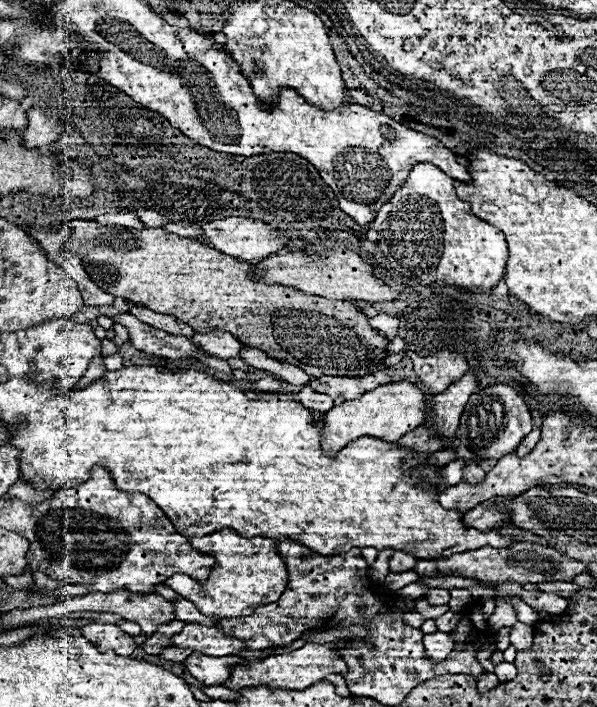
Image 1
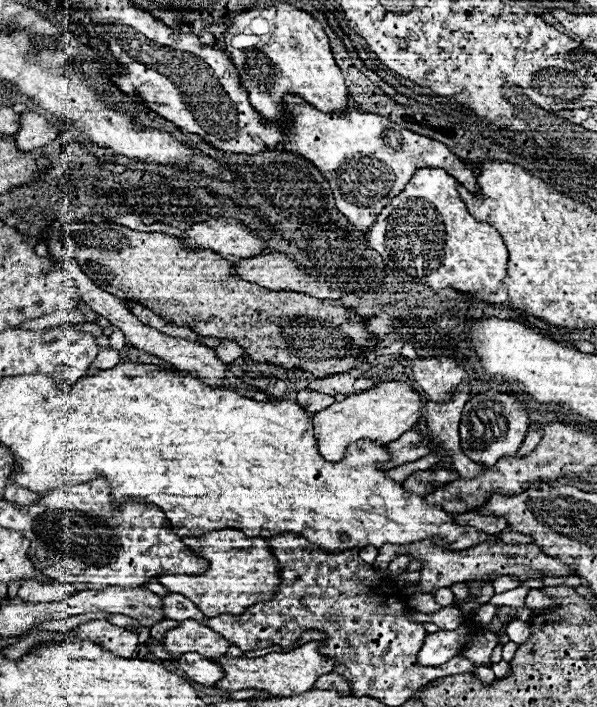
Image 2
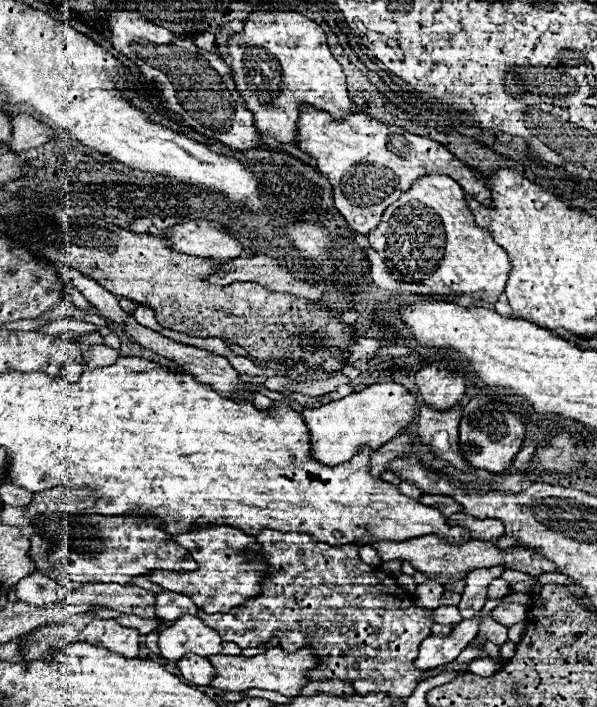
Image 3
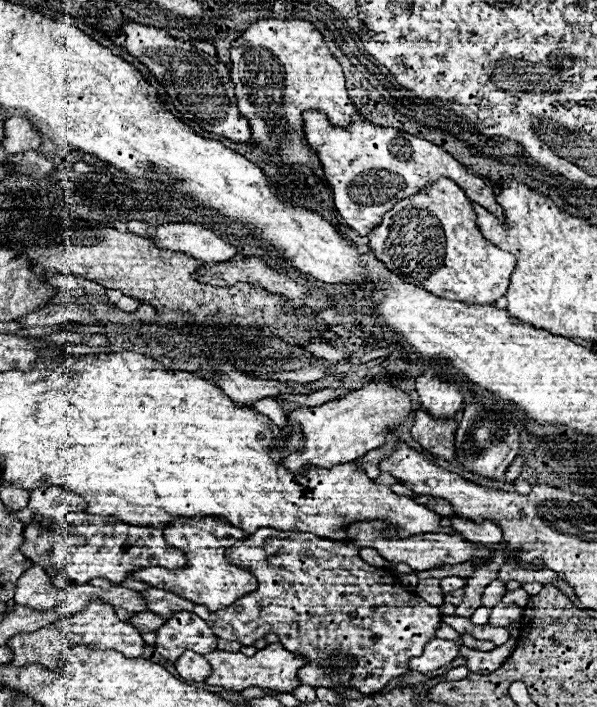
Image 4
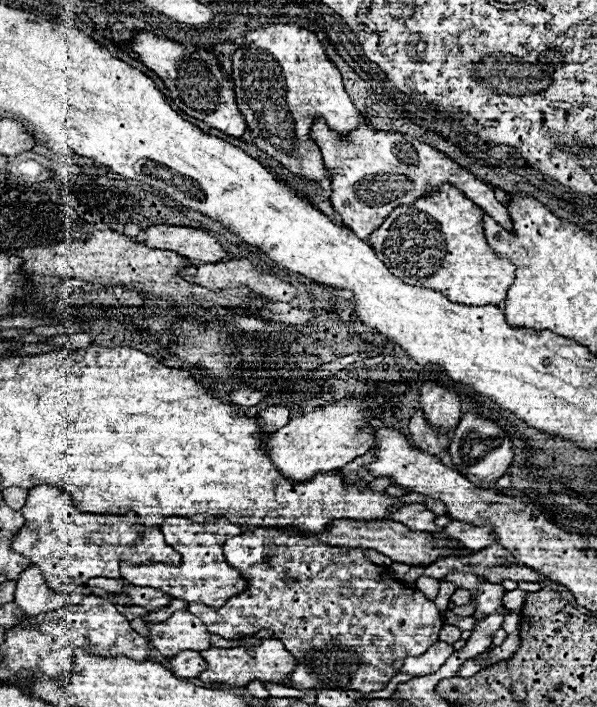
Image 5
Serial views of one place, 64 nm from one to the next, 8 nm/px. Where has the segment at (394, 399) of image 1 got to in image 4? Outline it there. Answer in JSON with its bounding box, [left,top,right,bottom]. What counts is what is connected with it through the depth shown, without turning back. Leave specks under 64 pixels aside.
[282,384,412,472]

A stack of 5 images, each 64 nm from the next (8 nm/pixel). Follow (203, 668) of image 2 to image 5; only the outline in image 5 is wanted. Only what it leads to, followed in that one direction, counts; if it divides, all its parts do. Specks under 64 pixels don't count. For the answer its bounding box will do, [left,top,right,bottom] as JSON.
[170,650,204,678]

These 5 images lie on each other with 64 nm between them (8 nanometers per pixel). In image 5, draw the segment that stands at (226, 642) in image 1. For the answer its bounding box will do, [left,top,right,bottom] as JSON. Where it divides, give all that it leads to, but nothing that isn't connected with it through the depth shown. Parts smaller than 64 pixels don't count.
[148,610,210,658]

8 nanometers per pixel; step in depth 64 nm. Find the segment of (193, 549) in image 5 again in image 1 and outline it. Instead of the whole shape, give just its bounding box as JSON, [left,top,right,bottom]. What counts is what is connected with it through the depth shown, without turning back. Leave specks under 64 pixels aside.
[164,532,288,616]

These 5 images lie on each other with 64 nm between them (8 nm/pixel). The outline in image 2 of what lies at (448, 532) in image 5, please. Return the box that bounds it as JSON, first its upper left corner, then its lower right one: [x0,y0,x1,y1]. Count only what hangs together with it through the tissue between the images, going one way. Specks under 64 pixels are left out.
[454,512,506,536]

